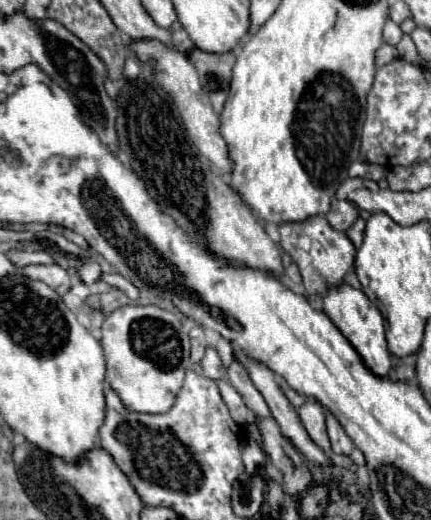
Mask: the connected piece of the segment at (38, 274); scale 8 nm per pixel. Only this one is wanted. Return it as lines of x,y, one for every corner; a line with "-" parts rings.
29,264
23,268
23,274
31,280
41,280
45,282
49,288
53,288
59,296
63,296
69,288
71,288
71,278
67,276
67,272
53,264
53,266
43,266
43,264

